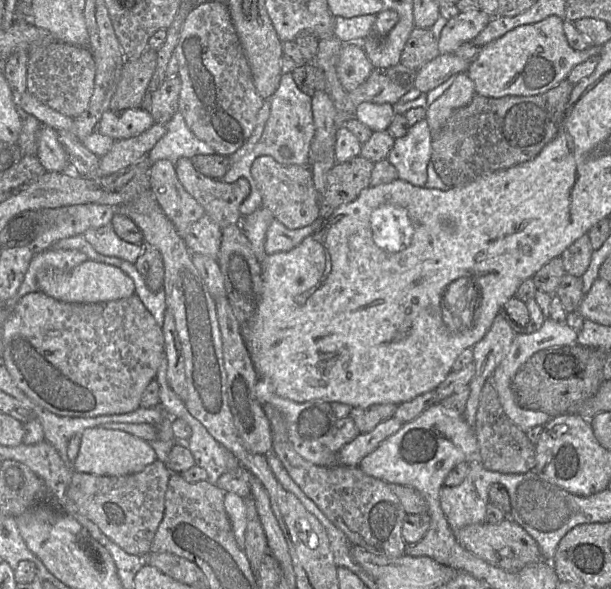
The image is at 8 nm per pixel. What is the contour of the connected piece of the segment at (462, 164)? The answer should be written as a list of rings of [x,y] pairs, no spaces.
[[[565,79],[562,80],[556,87],[546,91],[545,93],[534,96],[504,96],[501,98],[491,98],[475,94],[468,104],[456,109],[449,116],[444,125],[438,131],[432,134],[430,161],[433,164],[433,167],[439,178],[445,185],[449,187],[463,186],[472,182],[473,180],[482,175],[486,175],[498,170],[507,169],[533,159],[539,154],[539,152],[544,148],[544,146],[546,146],[550,141],[552,141],[557,135],[560,126],[563,122],[573,87],[574,84]]]

